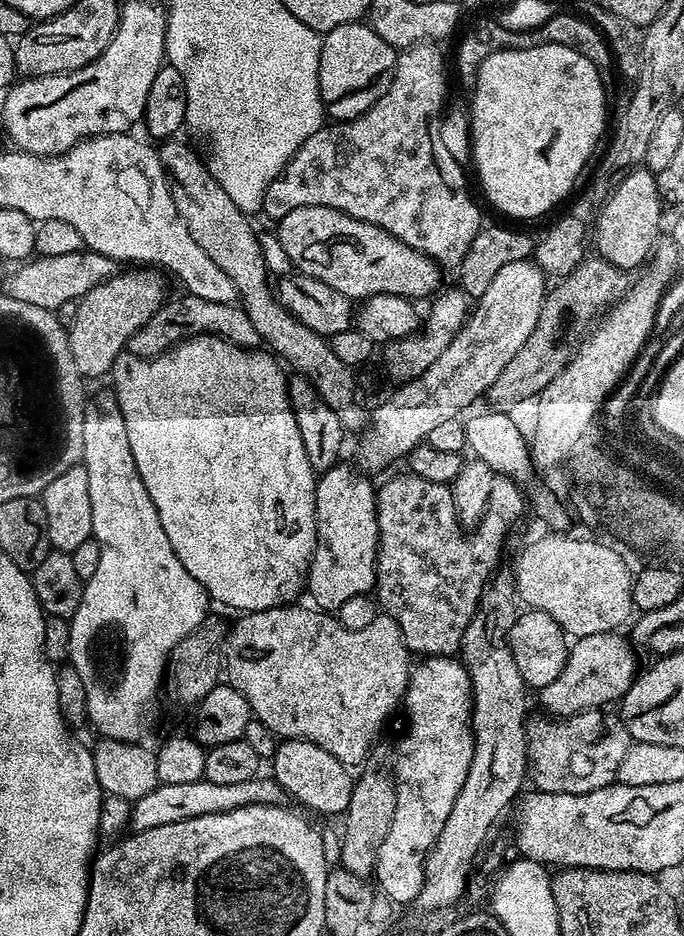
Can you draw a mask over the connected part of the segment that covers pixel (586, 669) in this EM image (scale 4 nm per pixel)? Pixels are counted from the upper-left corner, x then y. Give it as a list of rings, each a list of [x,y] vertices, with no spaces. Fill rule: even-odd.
[[[619,631],[606,634],[590,634],[579,637],[569,647],[566,666],[562,666],[562,674],[550,682],[550,686],[539,689],[540,704],[547,715],[552,718],[567,718],[586,712],[590,708],[603,709],[604,704],[623,700],[626,690],[636,681],[638,652],[630,643],[627,635]]]

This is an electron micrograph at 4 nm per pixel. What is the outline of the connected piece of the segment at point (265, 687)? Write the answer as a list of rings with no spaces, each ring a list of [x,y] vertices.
[[[285,606],[283,608],[271,608],[261,612],[249,612],[239,617],[240,621],[236,625],[232,624],[227,629],[227,639],[222,647],[223,667],[226,669],[227,683],[239,690],[242,698],[250,706],[253,717],[260,720],[265,726],[277,736],[286,740],[305,740],[314,742],[314,746],[322,746],[322,750],[334,754],[338,762],[355,766],[360,764],[368,756],[368,751],[372,748],[372,743],[376,740],[376,735],[380,732],[380,727],[388,720],[388,715],[395,708],[401,707],[404,699],[404,691],[408,688],[408,677],[410,675],[410,653],[406,642],[402,638],[402,630],[398,630],[398,622],[394,622],[386,614],[378,614],[370,626],[365,626],[362,630],[348,630],[346,626],[339,623],[335,615],[324,610],[317,610],[315,607],[296,608],[297,606]]]

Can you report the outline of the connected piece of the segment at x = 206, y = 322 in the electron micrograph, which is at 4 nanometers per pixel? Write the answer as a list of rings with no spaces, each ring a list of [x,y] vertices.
[[[189,294],[181,295],[177,300],[165,299],[156,313],[128,339],[127,351],[144,360],[151,360],[152,357],[167,352],[181,340],[187,340],[189,336],[221,336],[223,340],[249,350],[255,349],[261,343],[258,330],[254,330],[254,322],[250,322],[239,303],[223,304]]]

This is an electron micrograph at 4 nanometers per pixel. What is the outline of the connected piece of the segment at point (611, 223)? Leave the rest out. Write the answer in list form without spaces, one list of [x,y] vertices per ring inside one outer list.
[[[643,166],[635,168],[629,176],[622,178],[620,185],[599,208],[600,217],[596,220],[596,248],[600,251],[597,252],[599,259],[610,262],[621,270],[633,270],[636,267],[639,269],[653,255],[658,244],[656,235],[660,232],[662,201],[655,175]]]

